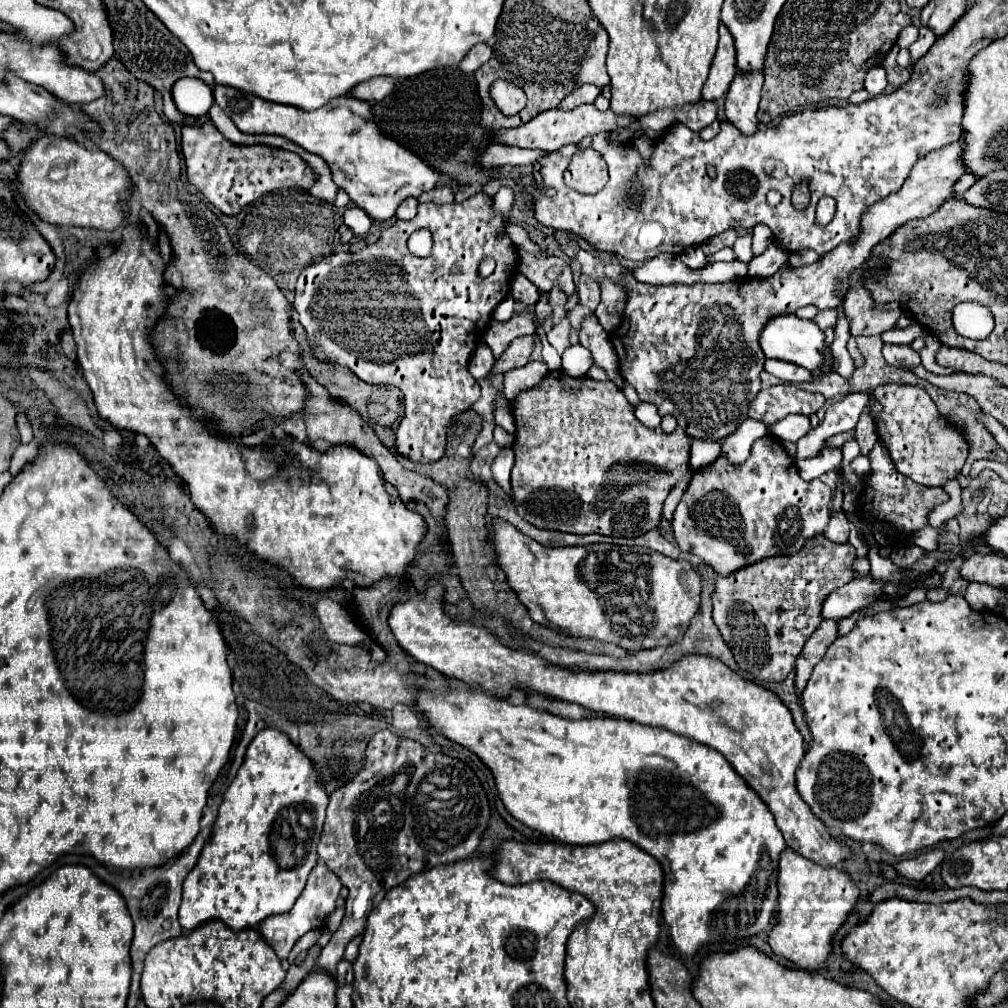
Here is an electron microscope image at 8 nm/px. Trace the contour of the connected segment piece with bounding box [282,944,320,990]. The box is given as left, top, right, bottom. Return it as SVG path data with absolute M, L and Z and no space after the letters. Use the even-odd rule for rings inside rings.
M316 944L316 946L312 946L312 948L308 950L308 958L306 958L300 966L292 964L292 966L288 968L288 974L286 974L286 980L284 980L282 988L286 988L286 990L294 990L294 988L298 986L298 982L302 982L302 980L306 978L306 974L310 974L310 970L316 968L318 954L320 954L320 946Z

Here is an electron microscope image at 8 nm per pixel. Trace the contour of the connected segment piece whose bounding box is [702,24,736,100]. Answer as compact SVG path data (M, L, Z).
M720 24L720 40L718 40L718 50L708 74L708 80L702 90L704 100L720 100L730 82L734 80L736 74L736 50L734 50L734 40L730 30Z

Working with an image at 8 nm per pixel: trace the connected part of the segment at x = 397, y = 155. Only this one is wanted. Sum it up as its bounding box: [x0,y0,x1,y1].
[214,86,442,222]

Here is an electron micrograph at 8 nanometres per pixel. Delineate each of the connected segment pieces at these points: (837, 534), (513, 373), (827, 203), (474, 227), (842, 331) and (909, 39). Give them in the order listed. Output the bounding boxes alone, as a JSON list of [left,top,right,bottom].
[[824,512,850,544],[504,362,548,400],[816,197,836,225],[294,192,516,464],[832,306,854,378],[898,26,918,48]]

